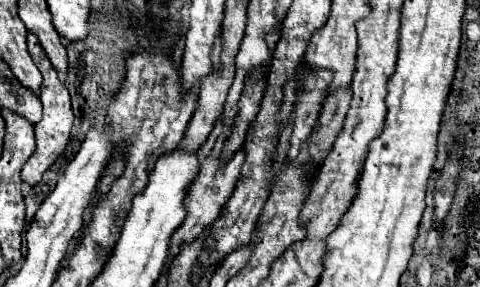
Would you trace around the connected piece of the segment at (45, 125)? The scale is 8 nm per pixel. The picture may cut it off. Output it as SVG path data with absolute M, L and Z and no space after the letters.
M33 32L27 34L27 44L29 44L29 52L37 64L37 68L41 70L43 74L43 84L41 84L41 102L43 102L43 118L39 120L39 124L35 126L35 142L37 142L37 148L33 152L33 156L29 156L29 160L23 164L23 170L21 170L21 178L23 182L29 182L31 186L35 186L39 180L41 180L41 174L61 156L61 152L65 150L67 142L69 142L69 136L71 136L71 126L73 126L73 112L71 112L71 102L69 102L69 92L67 88L61 84L59 76L57 76L57 70L51 66L51 62L47 60L37 36L33 36Z

